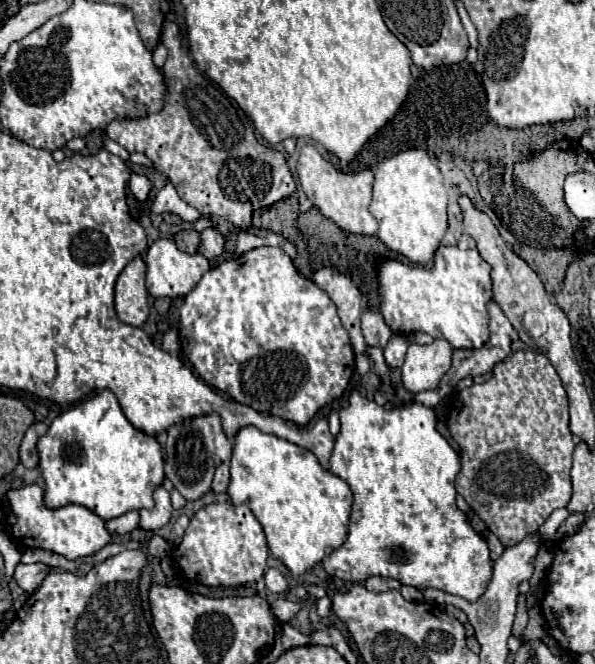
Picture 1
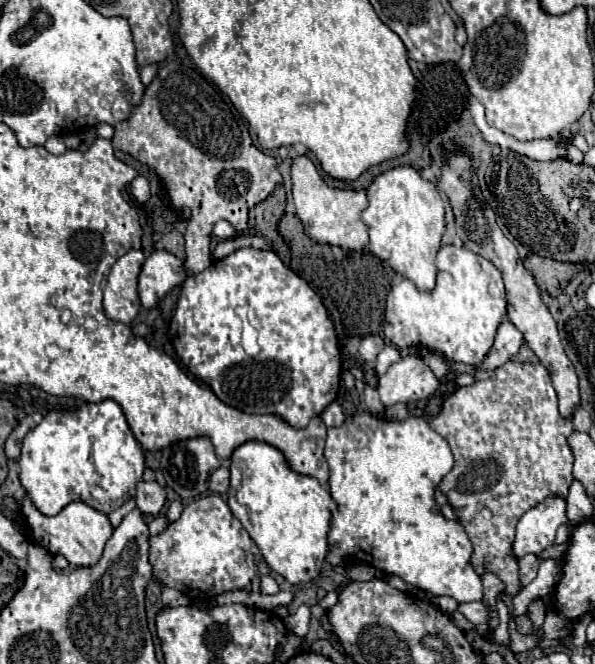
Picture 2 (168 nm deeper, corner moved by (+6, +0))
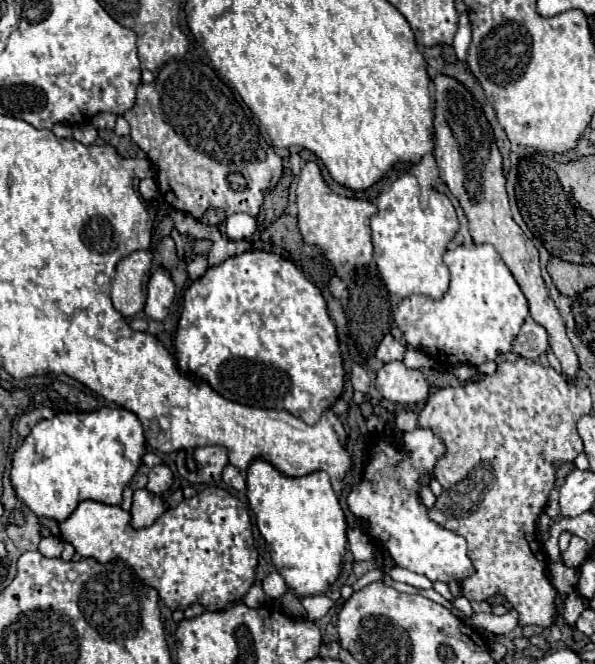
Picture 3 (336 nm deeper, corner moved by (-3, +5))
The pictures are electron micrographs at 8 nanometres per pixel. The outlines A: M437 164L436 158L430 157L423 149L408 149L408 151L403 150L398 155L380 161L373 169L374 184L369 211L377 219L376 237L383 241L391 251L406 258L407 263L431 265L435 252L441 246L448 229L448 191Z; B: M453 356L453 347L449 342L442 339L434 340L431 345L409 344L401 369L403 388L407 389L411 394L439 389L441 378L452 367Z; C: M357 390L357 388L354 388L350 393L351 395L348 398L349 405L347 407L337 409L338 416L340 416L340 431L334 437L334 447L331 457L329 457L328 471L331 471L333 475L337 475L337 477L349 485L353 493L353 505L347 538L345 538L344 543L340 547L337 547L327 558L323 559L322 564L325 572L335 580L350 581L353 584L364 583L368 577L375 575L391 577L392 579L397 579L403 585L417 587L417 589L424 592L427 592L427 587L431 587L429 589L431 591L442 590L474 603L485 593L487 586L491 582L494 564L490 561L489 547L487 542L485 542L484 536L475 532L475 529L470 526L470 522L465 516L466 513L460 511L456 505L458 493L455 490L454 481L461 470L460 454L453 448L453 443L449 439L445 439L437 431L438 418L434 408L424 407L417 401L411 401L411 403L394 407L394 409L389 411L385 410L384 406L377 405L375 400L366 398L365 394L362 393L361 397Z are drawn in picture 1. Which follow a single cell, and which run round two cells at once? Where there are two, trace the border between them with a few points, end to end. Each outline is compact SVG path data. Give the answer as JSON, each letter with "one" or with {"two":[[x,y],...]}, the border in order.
{"A":"one","B":"one","C":"one"}

